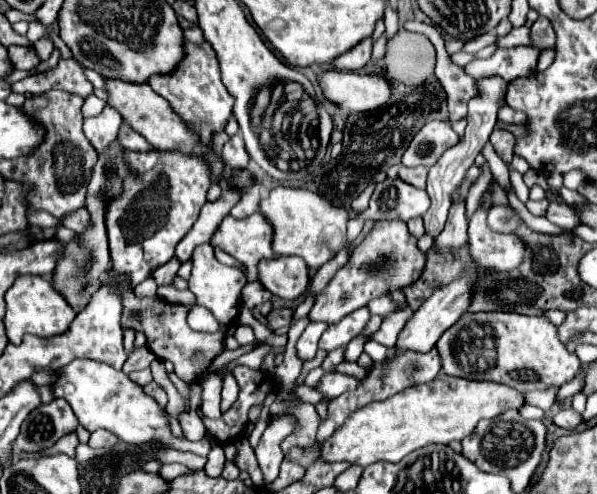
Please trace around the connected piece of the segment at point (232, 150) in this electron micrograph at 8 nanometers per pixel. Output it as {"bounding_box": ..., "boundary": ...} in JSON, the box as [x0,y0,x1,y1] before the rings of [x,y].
{"bounding_box":[223,133,249,167],"boundary":[[[239,133],[233,135],[223,145],[223,159],[227,159],[227,163],[231,163],[231,167],[247,167],[249,155],[245,151],[245,143],[243,143],[243,137]]]}

